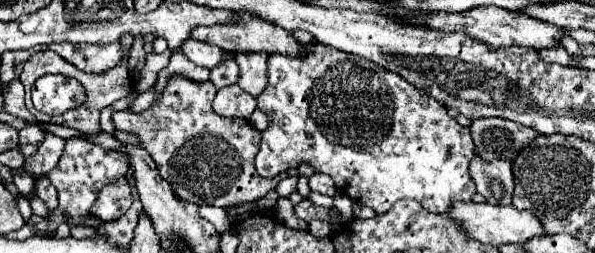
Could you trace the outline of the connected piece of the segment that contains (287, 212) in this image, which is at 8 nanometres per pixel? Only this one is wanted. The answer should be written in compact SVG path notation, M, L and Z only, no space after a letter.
M278 198L278 202L276 202L275 207L278 221L284 222L284 224L288 224L288 226L292 226L292 228L296 228L296 230L308 230L308 224L306 224L304 220L300 220L300 218L296 218L296 216L294 216L292 202L290 202L288 198Z

